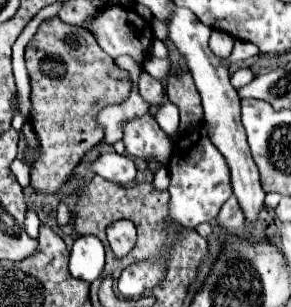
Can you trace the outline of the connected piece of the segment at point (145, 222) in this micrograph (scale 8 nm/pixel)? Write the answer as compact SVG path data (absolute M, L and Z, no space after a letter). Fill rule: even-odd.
M94 177L92 183L80 195L80 203L74 215L74 227L80 235L96 235L106 247L106 269L102 279L112 277L118 279L120 275L120 259L114 257L106 239L106 227L116 219L130 219L137 229L136 247L124 259L146 259L160 251L160 227L164 227L164 219L168 215L168 193L154 189L150 183L136 183L132 187L122 187L102 177Z

